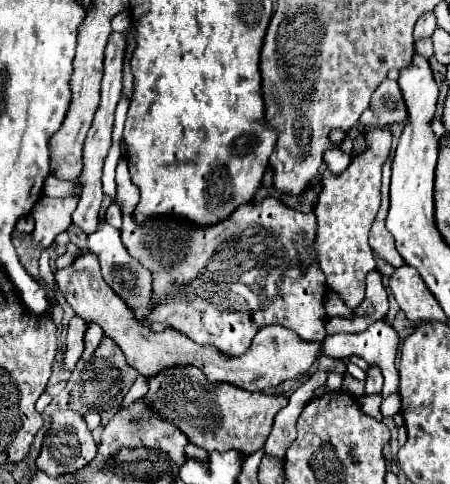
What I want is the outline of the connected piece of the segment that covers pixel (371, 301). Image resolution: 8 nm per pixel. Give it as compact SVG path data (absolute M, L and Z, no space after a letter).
M377 270L367 274L367 292L363 302L353 310L351 318L343 318L343 316L335 316L327 320L327 336L335 336L341 332L363 332L365 326L373 324L375 320L385 318L389 310L387 304L387 290L381 282L381 274Z

